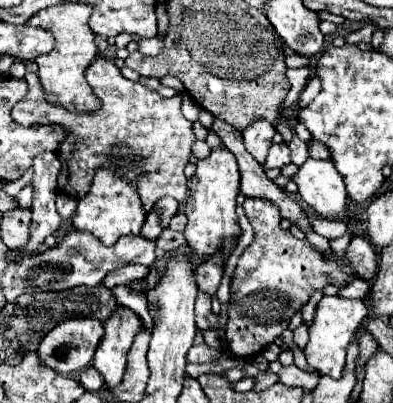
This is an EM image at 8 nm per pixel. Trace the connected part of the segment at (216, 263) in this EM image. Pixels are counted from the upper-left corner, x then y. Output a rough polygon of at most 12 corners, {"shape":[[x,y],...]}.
{"shape":[[223,259],[195,269],[197,289],[215,295],[223,277]]}

